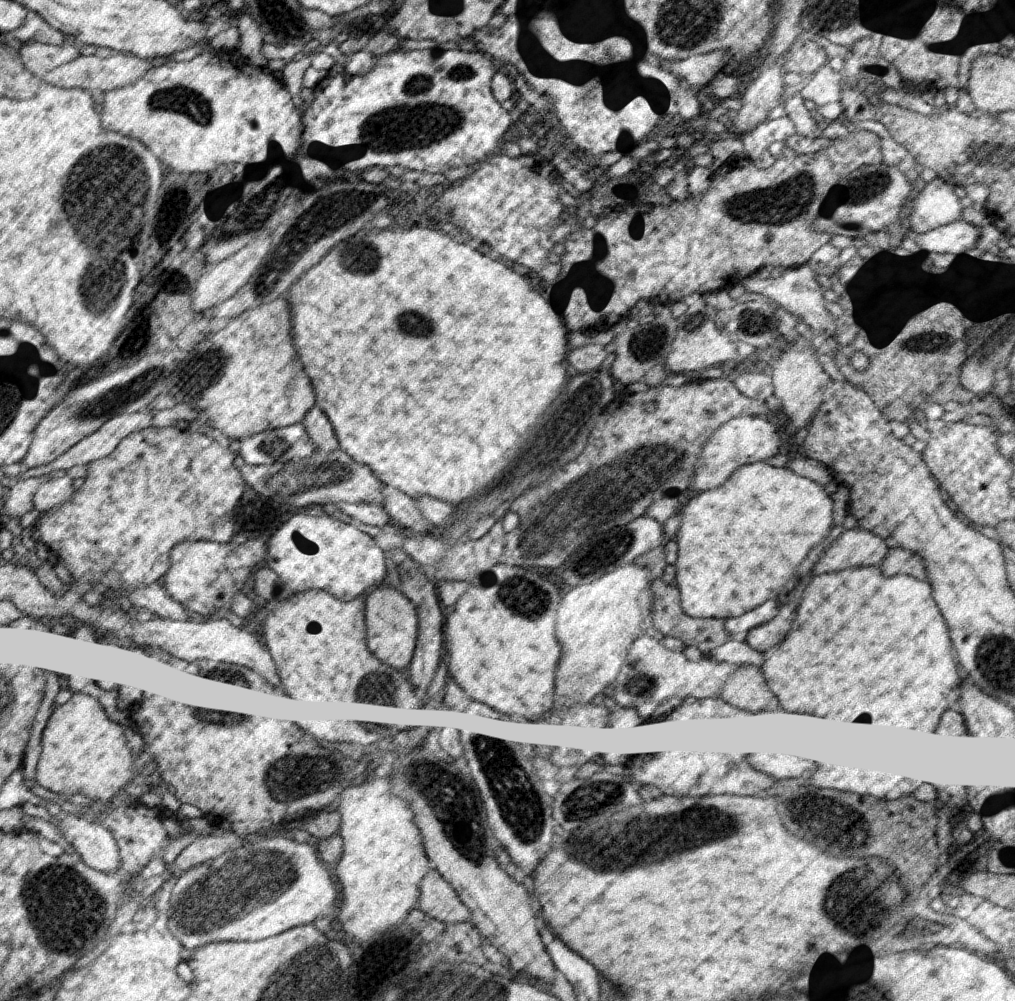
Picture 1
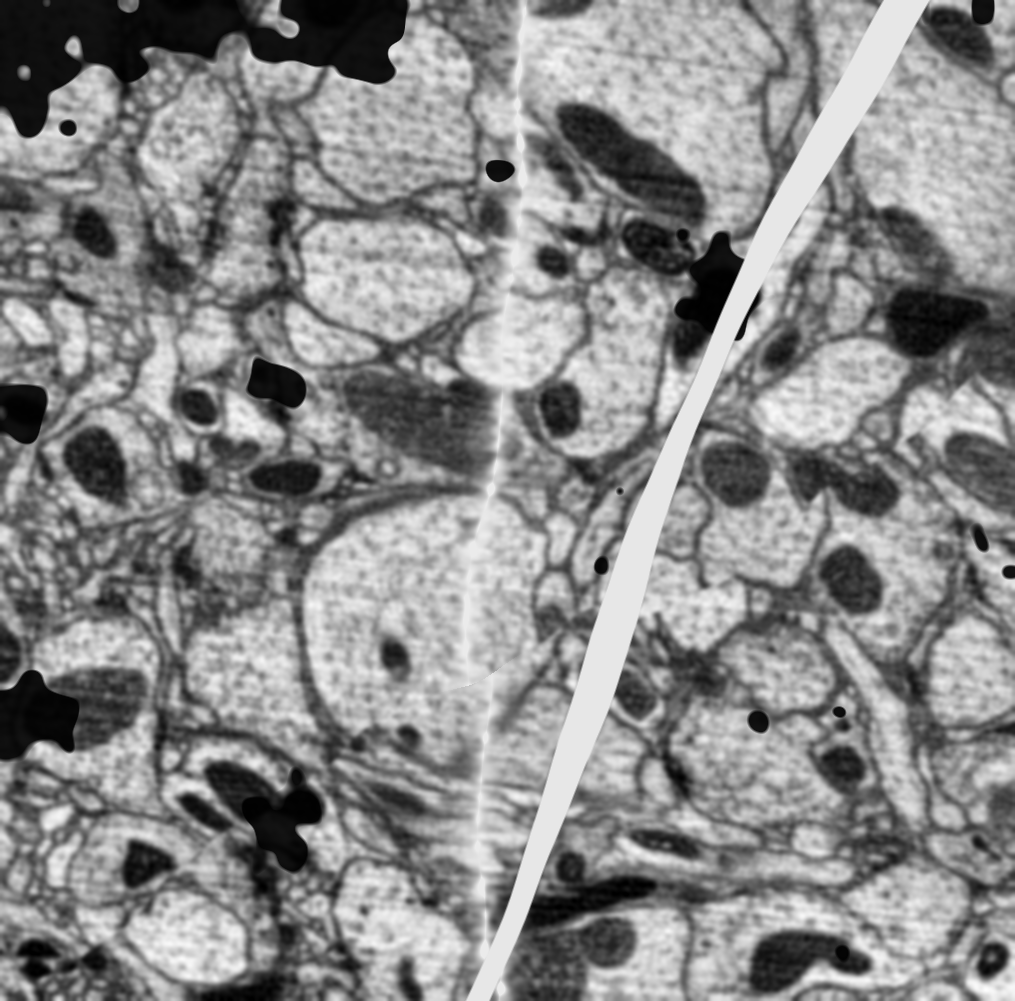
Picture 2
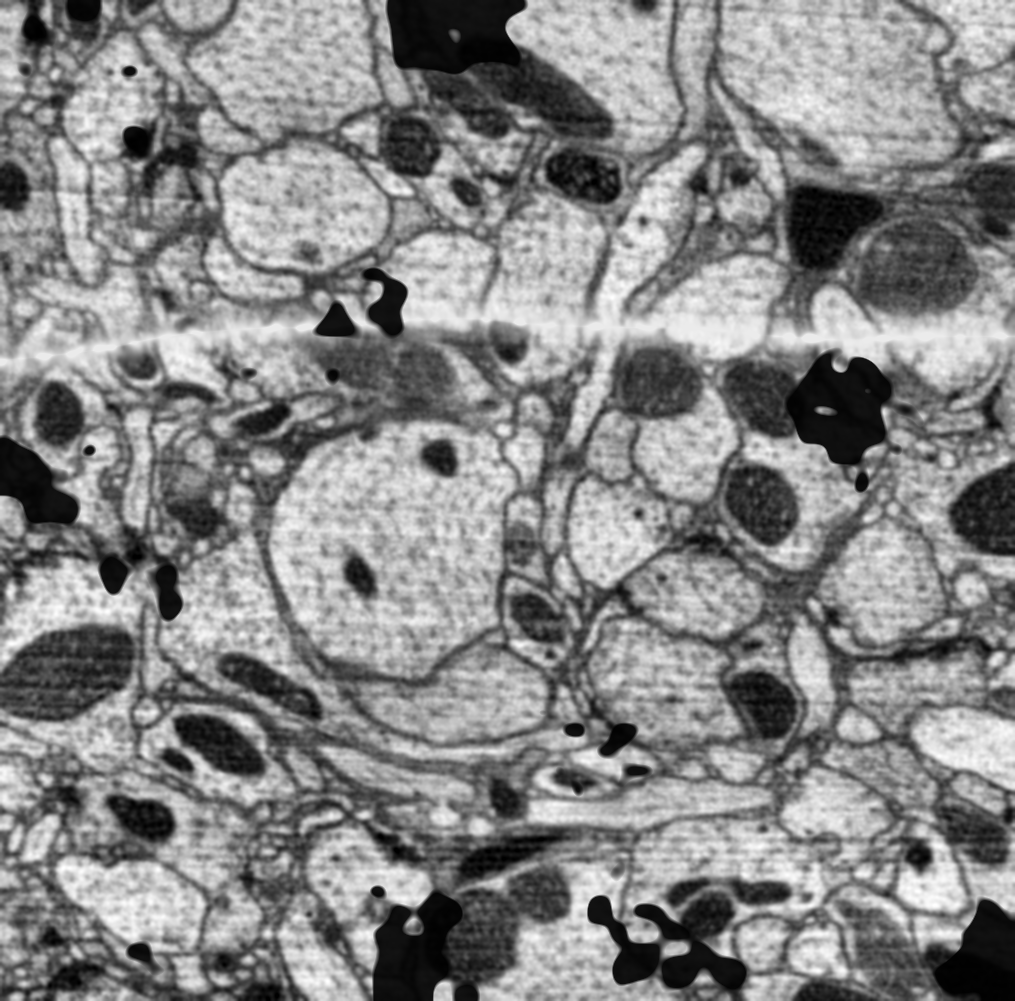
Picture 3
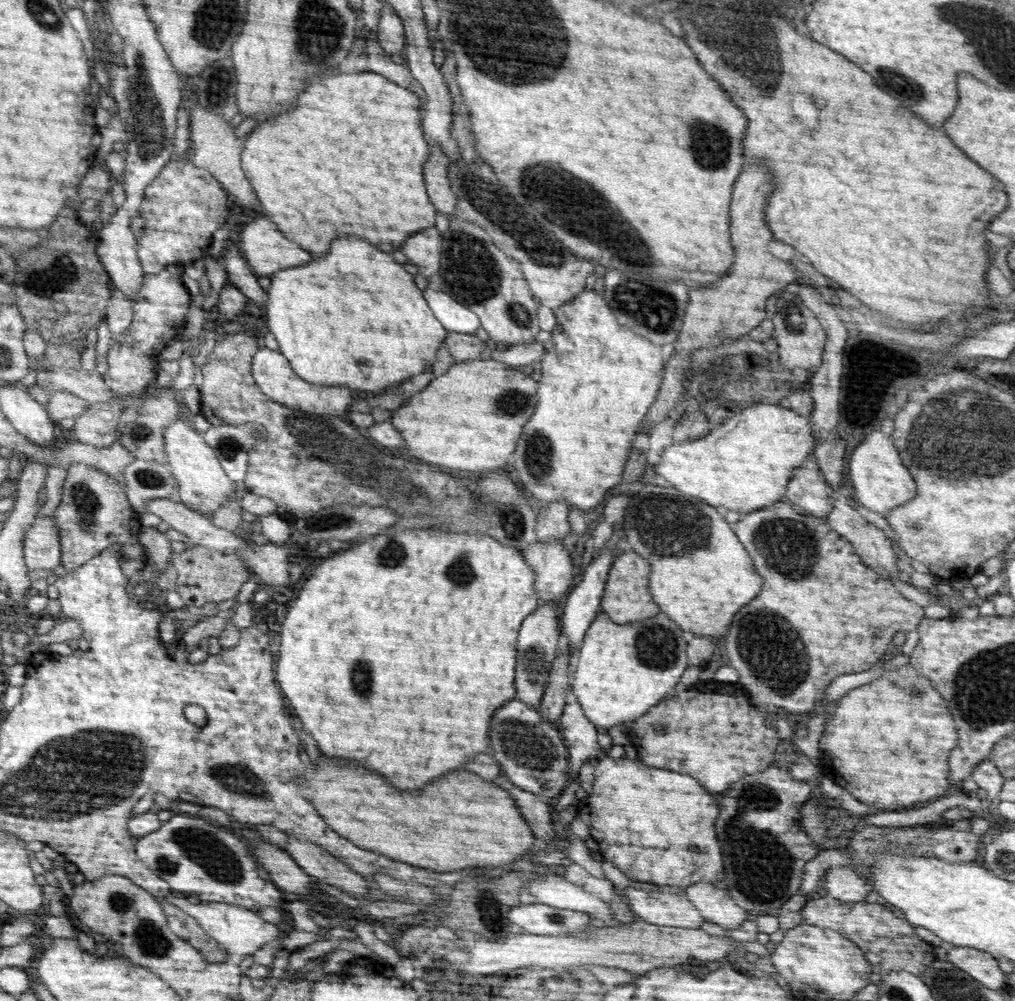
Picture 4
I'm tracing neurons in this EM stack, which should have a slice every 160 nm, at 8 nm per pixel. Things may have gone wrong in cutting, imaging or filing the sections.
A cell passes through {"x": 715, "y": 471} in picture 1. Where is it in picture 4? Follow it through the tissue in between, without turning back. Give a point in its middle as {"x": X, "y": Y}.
{"x": 272, "y": 373}

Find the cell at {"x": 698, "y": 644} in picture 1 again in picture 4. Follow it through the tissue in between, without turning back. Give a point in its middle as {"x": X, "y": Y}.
{"x": 465, "y": 348}

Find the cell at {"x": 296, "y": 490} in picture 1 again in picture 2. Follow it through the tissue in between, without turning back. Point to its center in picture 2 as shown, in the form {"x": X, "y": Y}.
{"x": 557, "y": 597}

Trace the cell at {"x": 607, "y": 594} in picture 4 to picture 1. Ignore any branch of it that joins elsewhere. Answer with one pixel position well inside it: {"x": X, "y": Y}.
{"x": 391, "y": 620}

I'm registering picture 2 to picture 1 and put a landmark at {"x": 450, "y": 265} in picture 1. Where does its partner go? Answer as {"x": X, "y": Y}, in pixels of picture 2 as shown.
{"x": 342, "y": 690}

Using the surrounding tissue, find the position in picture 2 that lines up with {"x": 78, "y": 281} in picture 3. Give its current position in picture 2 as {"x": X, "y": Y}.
{"x": 145, "y": 318}

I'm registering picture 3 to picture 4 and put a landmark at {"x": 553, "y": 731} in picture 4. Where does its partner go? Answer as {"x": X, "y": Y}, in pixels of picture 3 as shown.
{"x": 542, "y": 591}

